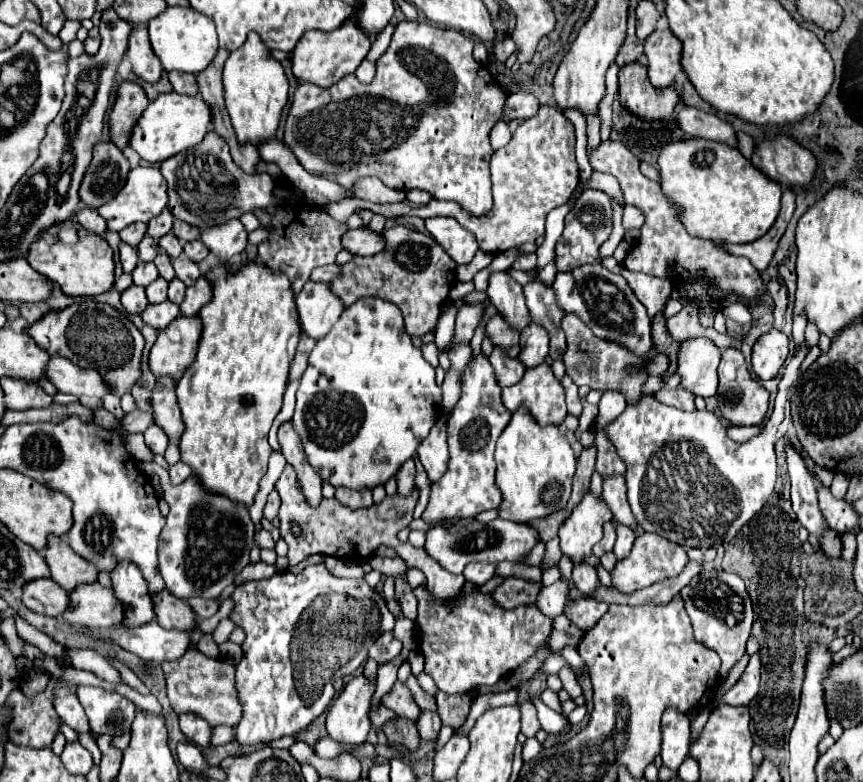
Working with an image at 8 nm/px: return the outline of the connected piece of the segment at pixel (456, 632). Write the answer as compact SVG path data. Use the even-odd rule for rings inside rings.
M417 587L415 597L419 599L419 615L417 615L417 631L419 631L419 647L425 657L425 673L433 677L439 691L449 695L467 693L475 685L495 685L503 675L513 673L525 659L537 653L551 635L553 619L543 615L537 605L521 605L513 611L505 611L493 603L489 593L473 593L461 599L461 593L451 601L435 599L427 587Z

